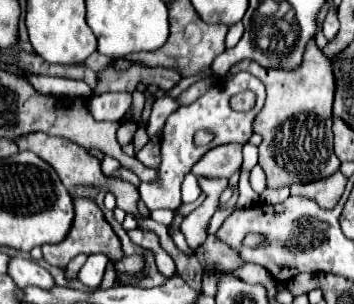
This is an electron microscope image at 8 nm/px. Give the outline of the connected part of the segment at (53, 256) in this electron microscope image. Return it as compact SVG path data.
M73 197L73 205L75 205L75 219L73 219L73 225L69 229L69 233L65 235L63 241L55 243L55 245L43 245L43 259L49 263L49 265L55 265L55 267L67 267L67 263L77 257L79 253L85 253L85 255L93 255L93 253L103 253L107 255L111 261L117 261L117 259L123 259L123 249L121 249L121 241L119 237L115 235L115 231L111 229L111 225L105 221L103 217L103 211L97 207L97 203L93 199L85 199L85 197Z

